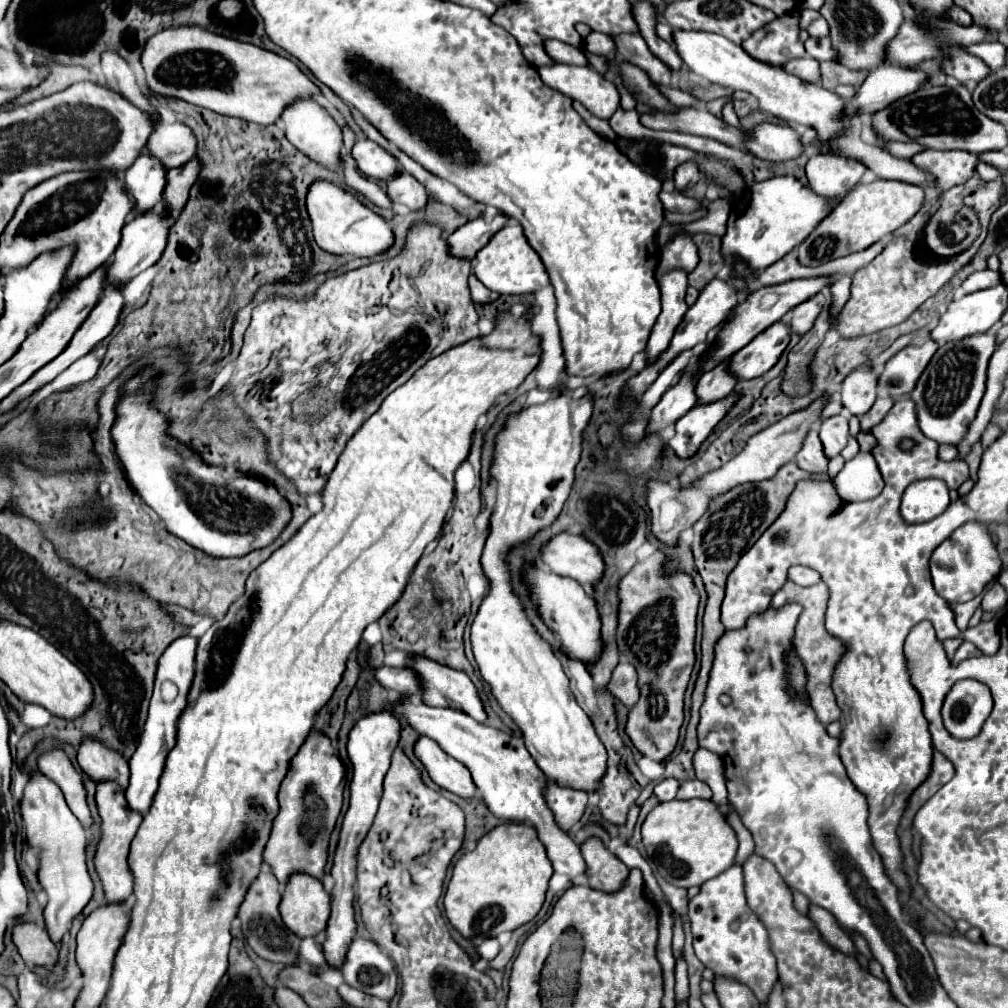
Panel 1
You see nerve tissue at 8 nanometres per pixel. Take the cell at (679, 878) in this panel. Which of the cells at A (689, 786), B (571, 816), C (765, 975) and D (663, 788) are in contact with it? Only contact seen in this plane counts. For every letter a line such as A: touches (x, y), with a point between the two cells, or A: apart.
A: touches (693, 797)
B: apart
C: touches (717, 875)
D: touches (667, 801)

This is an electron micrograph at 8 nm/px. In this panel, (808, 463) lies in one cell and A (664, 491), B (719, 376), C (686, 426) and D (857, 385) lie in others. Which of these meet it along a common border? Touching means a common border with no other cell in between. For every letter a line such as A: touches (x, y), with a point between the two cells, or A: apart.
A: touches (803, 442)
B: apart
C: apart
D: apart

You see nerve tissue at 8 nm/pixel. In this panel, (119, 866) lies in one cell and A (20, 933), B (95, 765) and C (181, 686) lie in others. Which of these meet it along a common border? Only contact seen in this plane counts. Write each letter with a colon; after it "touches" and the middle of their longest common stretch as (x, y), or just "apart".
A: apart
B: touches (112, 782)
C: touches (129, 806)

